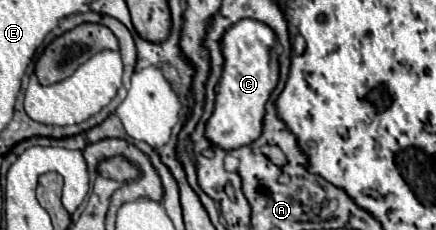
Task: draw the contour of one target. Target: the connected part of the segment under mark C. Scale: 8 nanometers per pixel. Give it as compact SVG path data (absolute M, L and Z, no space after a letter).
M240 19L228 27L220 39L220 49L224 57L222 77L216 83L214 111L206 121L206 139L224 149L232 151L250 145L262 133L264 105L278 83L278 59L272 53L274 33L264 23L254 19Z

